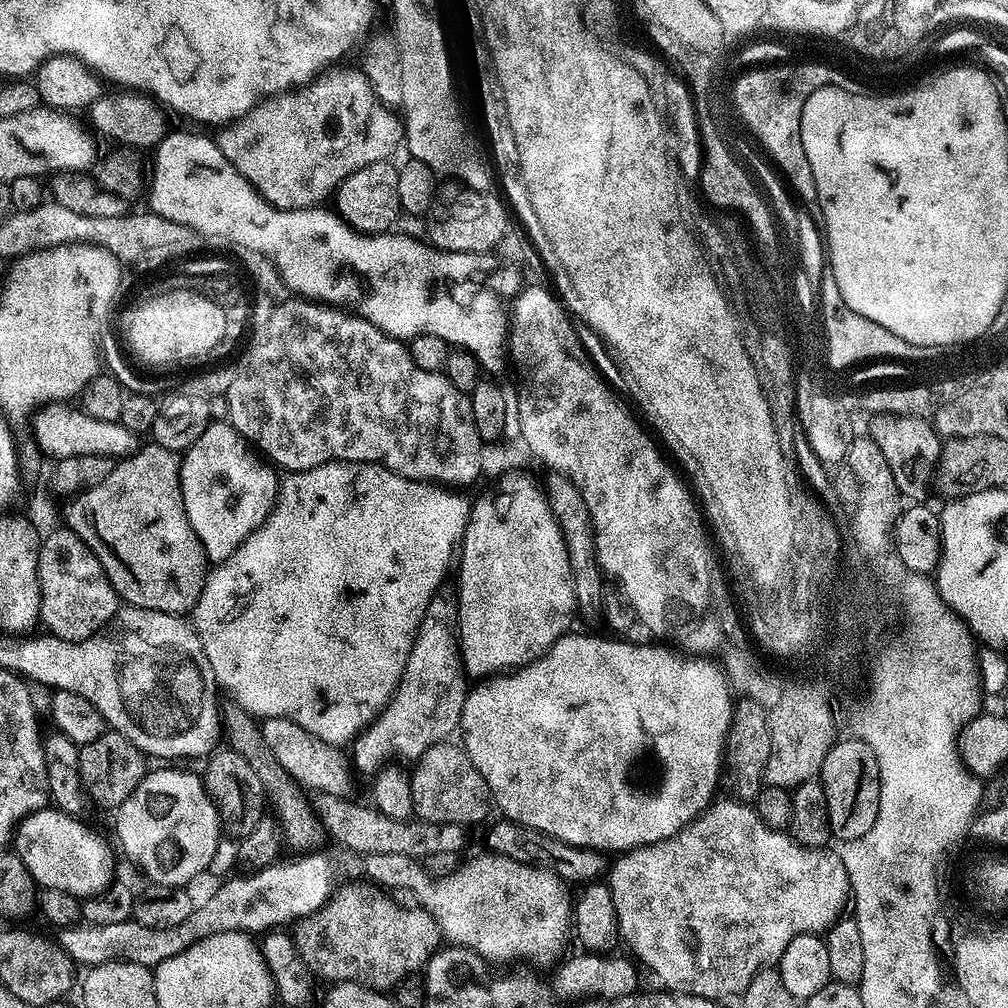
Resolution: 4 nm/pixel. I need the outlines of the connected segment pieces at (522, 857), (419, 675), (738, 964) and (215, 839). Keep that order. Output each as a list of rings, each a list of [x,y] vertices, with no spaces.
[[[500,818],[497,824],[491,824],[487,825],[488,833],[484,836],[485,842],[488,843],[487,851],[491,855],[514,858],[514,862],[522,862],[535,868],[545,868],[565,882],[573,880],[576,886],[599,881],[605,875],[605,857],[592,848],[575,848],[566,842],[556,840],[552,836],[547,836],[538,830],[528,828],[525,824],[517,824],[515,820],[507,818]]]
[[[440,594],[430,602],[430,606],[426,606],[426,614],[422,614],[422,622],[418,626],[410,650],[410,658],[406,658],[406,670],[402,670],[402,678],[388,705],[351,741],[351,763],[352,760],[356,763],[358,771],[372,774],[393,762],[400,762],[396,760],[409,760],[409,762],[419,760],[422,754],[426,754],[426,750],[430,750],[430,746],[447,741],[451,737],[448,735],[460,728],[460,719],[464,713],[464,703],[469,691],[470,680],[460,662],[458,608],[453,601],[451,604],[444,594]]]
[[[735,798],[719,800],[717,799],[710,804],[704,815],[693,820],[677,836],[672,836],[671,839],[663,840],[658,844],[648,844],[645,848],[636,848],[617,855],[613,859],[616,861],[613,864],[611,861],[606,872],[606,883],[614,898],[616,931],[619,939],[623,943],[624,940],[628,943],[629,950],[627,949],[627,951],[645,969],[648,967],[664,983],[661,985],[667,991],[685,992],[691,996],[701,996],[717,1002],[723,1001],[723,996],[739,997],[746,990],[746,986],[750,986],[750,978],[754,978],[756,972],[761,968],[779,965],[786,946],[790,946],[790,942],[795,936],[800,936],[803,932],[827,933],[828,929],[840,919],[845,911],[843,910],[844,903],[847,905],[850,900],[848,875],[835,851],[802,846],[787,831],[768,828],[766,822],[762,822],[762,818],[758,818],[755,807]]]
[[[160,766],[157,772],[149,771],[138,782],[134,794],[126,798],[115,809],[116,836],[125,854],[149,876],[151,883],[165,888],[188,886],[195,876],[200,876],[212,864],[216,856],[216,847],[220,844],[220,824],[222,817],[217,803],[205,788],[204,781],[192,772],[183,772],[176,766]]]

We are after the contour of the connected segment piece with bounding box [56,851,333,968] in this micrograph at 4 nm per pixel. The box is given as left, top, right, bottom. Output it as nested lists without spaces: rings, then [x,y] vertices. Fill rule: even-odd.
[[[314,851],[307,852],[302,856],[294,858],[281,857],[264,868],[249,871],[250,874],[236,876],[226,881],[218,890],[214,891],[201,905],[195,905],[193,910],[186,916],[185,921],[172,927],[144,926],[136,919],[131,918],[124,922],[115,924],[94,925],[85,922],[63,927],[56,938],[57,945],[77,965],[84,964],[89,968],[94,965],[102,965],[108,961],[128,961],[135,965],[144,965],[147,968],[155,968],[157,965],[180,954],[182,950],[188,949],[195,941],[208,938],[210,934],[224,932],[247,932],[249,934],[262,934],[273,928],[286,926],[288,922],[298,922],[315,912],[320,911],[331,899],[333,891],[330,889],[330,870],[328,870],[326,856],[317,856]]]

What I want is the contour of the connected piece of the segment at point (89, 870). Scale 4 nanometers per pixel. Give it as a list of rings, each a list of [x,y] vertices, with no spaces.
[[[55,806],[32,812],[14,828],[14,844],[16,842],[14,851],[40,888],[53,888],[77,898],[87,898],[103,892],[113,883],[112,858],[105,842],[100,837],[94,836],[78,820],[80,819],[75,815],[62,812]]]

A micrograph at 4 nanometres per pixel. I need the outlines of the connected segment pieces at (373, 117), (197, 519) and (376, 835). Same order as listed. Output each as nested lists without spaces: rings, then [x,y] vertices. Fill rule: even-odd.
[[[363,71],[327,76],[257,104],[241,120],[227,125],[221,131],[224,133],[218,136],[220,149],[226,154],[230,166],[261,200],[274,209],[289,212],[319,205],[319,200],[329,197],[341,181],[354,174],[354,170],[362,170],[362,166],[370,166],[370,162],[388,160],[399,144],[401,147],[401,127],[391,126],[380,113],[375,93]]]
[[[209,422],[206,430],[202,430],[200,437],[189,448],[184,449],[180,456],[180,490],[186,518],[204,547],[204,555],[209,561],[221,562],[231,558],[266,522],[276,506],[280,480],[277,469],[257,455],[244,436],[238,434],[234,425]]]
[[[315,792],[310,796],[310,807],[315,819],[333,836],[335,843],[353,854],[396,855],[399,858],[427,858],[439,852],[461,851],[464,844],[465,825],[462,824],[431,824],[419,818],[407,822],[397,822],[386,818],[374,806],[367,803],[355,804],[347,800],[347,795],[335,796],[329,792]]]

